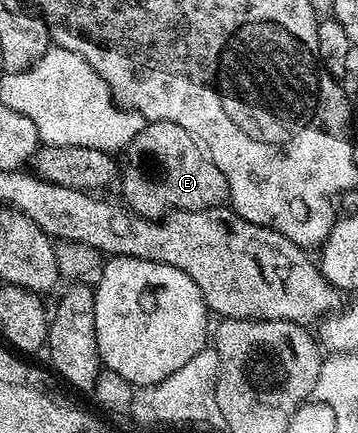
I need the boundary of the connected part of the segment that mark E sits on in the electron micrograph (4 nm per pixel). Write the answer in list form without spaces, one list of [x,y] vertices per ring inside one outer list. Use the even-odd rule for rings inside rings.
[[[146,121],[119,158],[119,187],[124,205],[144,218],[163,218],[177,210],[210,210],[228,199],[229,185],[187,128]]]

